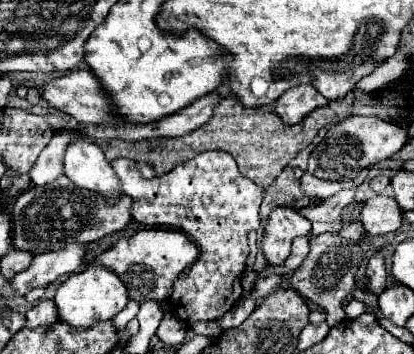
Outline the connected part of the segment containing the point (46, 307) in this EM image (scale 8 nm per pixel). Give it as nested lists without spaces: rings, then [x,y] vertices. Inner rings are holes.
[[[41,299],[35,307],[27,311],[27,327],[35,329],[41,325],[51,325],[59,321],[59,315],[55,315],[55,303],[49,299]]]

